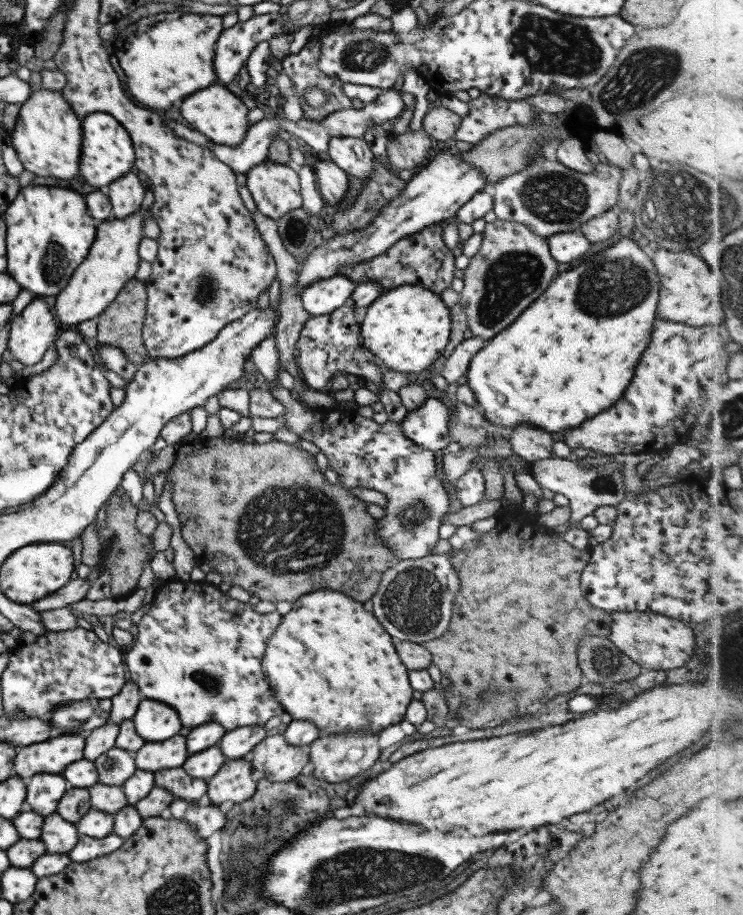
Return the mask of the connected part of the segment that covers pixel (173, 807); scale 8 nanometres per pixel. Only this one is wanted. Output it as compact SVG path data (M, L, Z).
M174 798L168 807L171 818L185 820L203 839L211 836L215 830L220 830L225 824L225 816L220 812L219 806L206 801L185 802L181 798Z

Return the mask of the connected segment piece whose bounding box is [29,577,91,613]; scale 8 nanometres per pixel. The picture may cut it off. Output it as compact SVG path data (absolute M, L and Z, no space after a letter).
M72 577L66 582L65 586L61 586L59 590L54 593L43 596L39 600L35 600L29 607L36 612L43 612L45 610L53 610L65 606L69 606L74 602L79 602L85 596L85 592L89 590L91 581L85 578Z

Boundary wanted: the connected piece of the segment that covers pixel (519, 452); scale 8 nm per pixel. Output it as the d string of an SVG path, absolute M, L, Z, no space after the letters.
M519 424L506 434L506 438L511 445L511 450L524 461L533 462L551 458L551 438L549 432L527 426L527 424Z

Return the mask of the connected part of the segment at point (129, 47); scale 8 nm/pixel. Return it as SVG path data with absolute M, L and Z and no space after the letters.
M177 12L148 15L127 25L116 34L112 53L123 70L129 94L147 108L163 114L175 102L213 84L213 44L221 30L221 17Z

